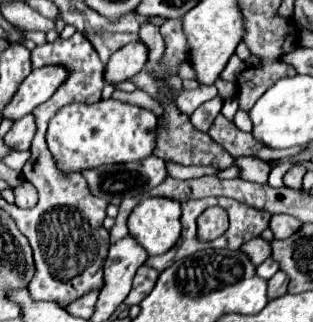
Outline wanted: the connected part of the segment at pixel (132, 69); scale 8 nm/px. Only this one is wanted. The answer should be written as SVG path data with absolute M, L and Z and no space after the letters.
M132 41L110 57L104 79L108 83L128 81L146 65L146 61L148 61L148 47L142 41Z

